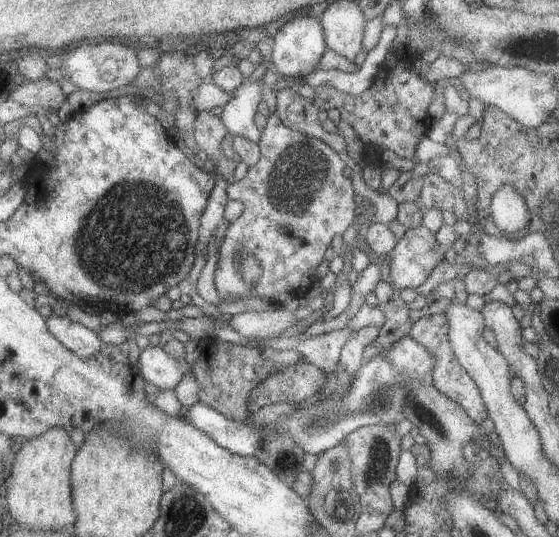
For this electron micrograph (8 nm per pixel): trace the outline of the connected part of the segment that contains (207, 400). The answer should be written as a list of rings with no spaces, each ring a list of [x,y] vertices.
[[[204,338],[198,343],[201,356],[195,363],[193,373],[196,373],[200,385],[202,385],[202,399],[206,405],[215,407],[226,417],[234,421],[244,421],[248,425],[254,424],[254,412],[250,411],[249,400],[252,391],[270,375],[278,373],[285,367],[280,363],[264,357],[263,348],[238,345],[225,342],[220,338]]]

